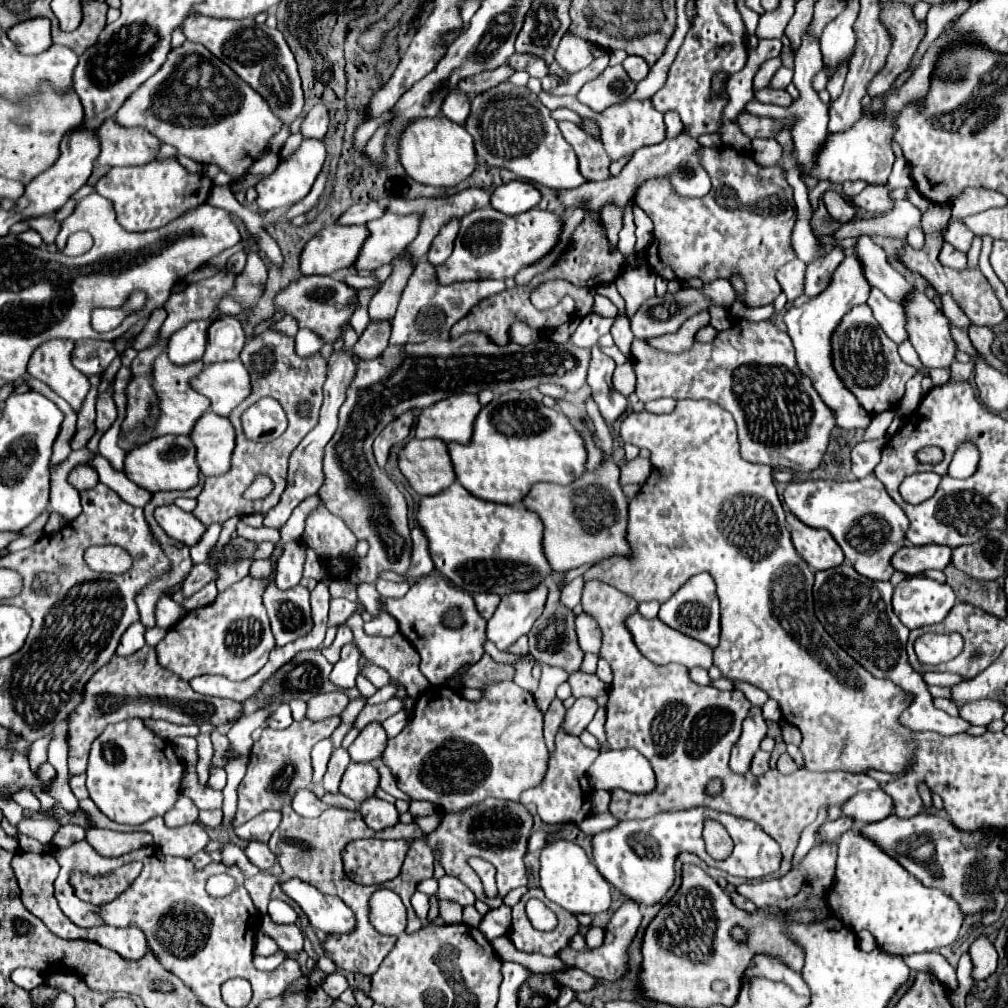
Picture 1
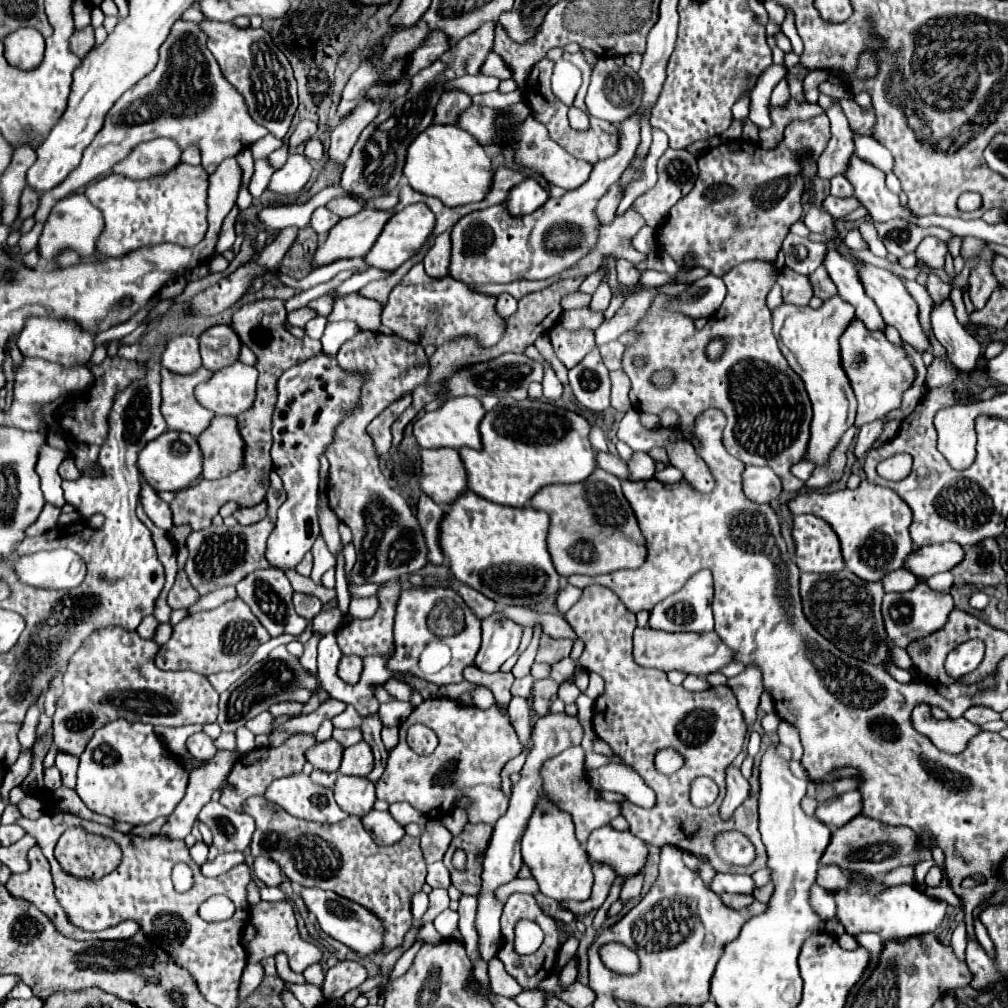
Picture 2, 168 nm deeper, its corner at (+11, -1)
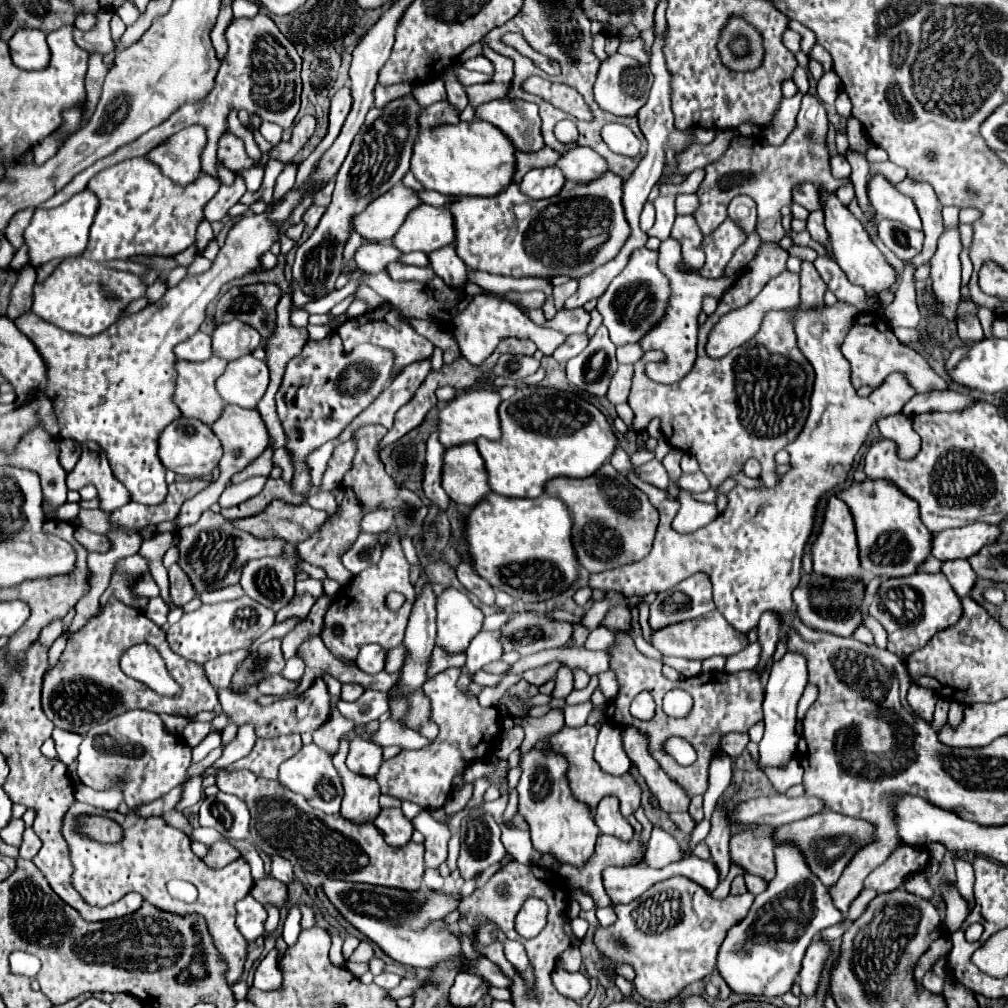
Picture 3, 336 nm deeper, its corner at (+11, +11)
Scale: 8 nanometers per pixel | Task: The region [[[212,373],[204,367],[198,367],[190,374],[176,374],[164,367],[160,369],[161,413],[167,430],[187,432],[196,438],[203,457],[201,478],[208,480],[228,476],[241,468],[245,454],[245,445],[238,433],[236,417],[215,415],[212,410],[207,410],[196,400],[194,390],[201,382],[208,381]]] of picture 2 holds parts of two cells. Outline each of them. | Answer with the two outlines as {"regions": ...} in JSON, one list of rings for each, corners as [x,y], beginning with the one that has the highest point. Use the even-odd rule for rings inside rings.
{"regions":[[[[164,367],[160,369],[161,413],[166,422],[167,430],[187,432],[196,437],[205,431],[205,428],[209,428],[210,421],[215,414],[212,410],[204,408],[200,401],[196,400],[194,390],[201,382],[208,381],[212,373],[211,370],[204,367],[198,367],[190,374],[176,374]]],[[[214,415],[210,421],[209,428],[195,437],[200,445],[203,457],[203,472],[201,478],[216,480],[230,475],[231,472],[241,468],[245,445],[238,433],[236,417],[225,415]]]]}

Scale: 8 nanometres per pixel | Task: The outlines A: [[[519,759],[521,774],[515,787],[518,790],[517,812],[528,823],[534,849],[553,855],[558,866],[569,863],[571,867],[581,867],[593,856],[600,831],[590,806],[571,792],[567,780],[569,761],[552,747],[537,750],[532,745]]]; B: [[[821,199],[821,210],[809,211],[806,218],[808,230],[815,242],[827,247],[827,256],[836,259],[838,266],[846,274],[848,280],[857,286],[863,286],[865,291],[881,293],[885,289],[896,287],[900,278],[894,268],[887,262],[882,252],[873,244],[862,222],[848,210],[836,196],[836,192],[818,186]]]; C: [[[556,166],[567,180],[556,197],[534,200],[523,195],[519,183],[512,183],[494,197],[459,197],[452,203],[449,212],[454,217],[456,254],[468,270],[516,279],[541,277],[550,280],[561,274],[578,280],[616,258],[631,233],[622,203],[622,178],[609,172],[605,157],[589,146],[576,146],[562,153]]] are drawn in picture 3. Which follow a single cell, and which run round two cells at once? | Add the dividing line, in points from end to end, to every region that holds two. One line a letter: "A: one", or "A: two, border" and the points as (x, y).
A: one
B: two, border (821, 208), (828, 245), (833, 256)
C: two, border (608, 171), (598, 179), (587, 182), (567, 181)

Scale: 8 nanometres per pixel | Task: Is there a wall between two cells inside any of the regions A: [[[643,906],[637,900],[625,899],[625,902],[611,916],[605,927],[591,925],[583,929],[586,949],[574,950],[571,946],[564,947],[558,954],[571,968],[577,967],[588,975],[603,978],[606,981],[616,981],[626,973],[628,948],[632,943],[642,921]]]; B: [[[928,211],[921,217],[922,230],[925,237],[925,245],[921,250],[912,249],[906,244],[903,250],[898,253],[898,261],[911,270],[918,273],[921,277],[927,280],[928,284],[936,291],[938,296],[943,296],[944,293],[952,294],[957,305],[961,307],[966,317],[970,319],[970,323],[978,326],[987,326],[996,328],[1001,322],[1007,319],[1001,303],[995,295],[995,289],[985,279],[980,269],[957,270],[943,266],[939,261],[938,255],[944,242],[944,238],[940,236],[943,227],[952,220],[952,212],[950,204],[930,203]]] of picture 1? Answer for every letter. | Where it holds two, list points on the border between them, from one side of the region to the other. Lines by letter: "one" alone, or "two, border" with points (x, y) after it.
A: two, border (605, 927), (601, 944), (595, 948), (586, 948)
B: one

